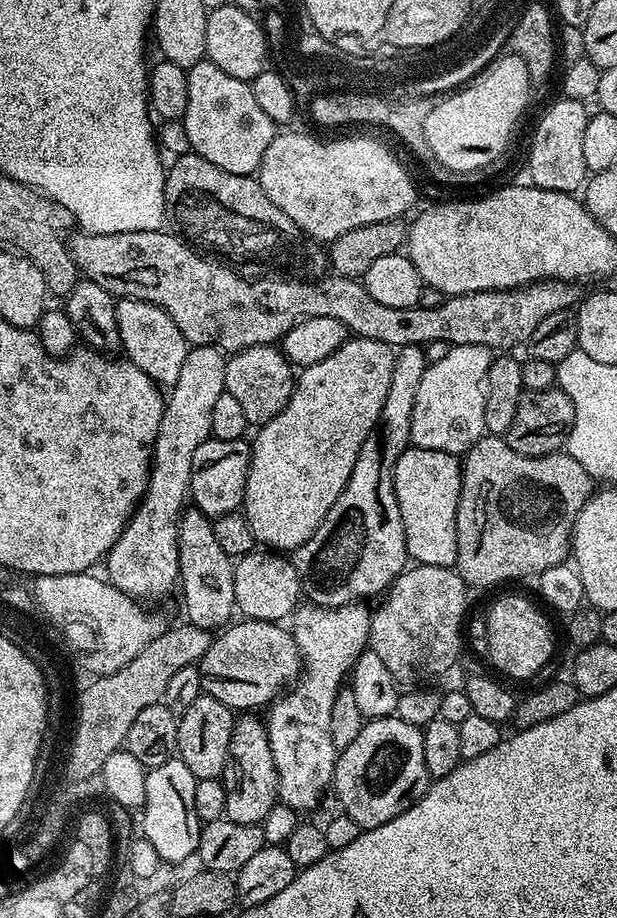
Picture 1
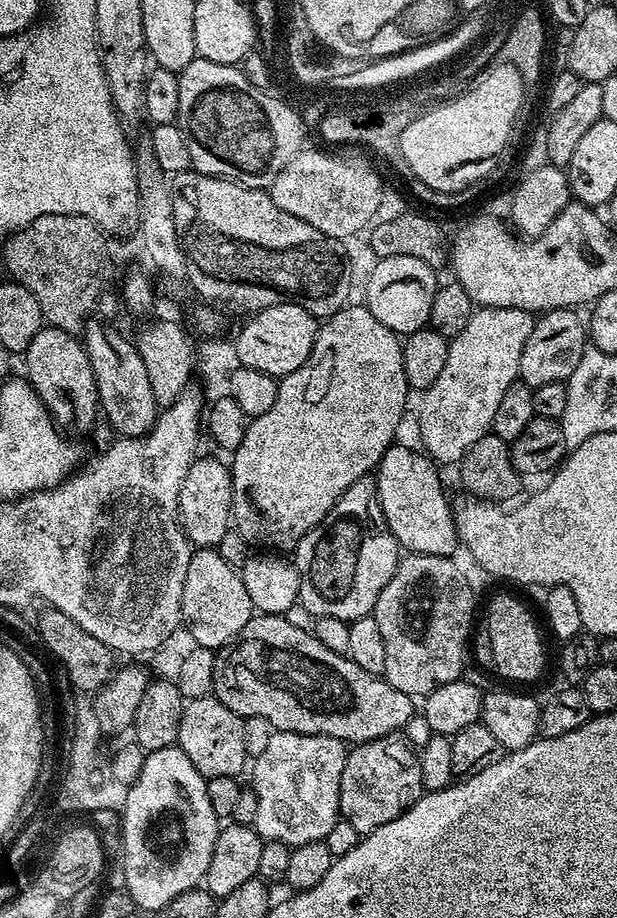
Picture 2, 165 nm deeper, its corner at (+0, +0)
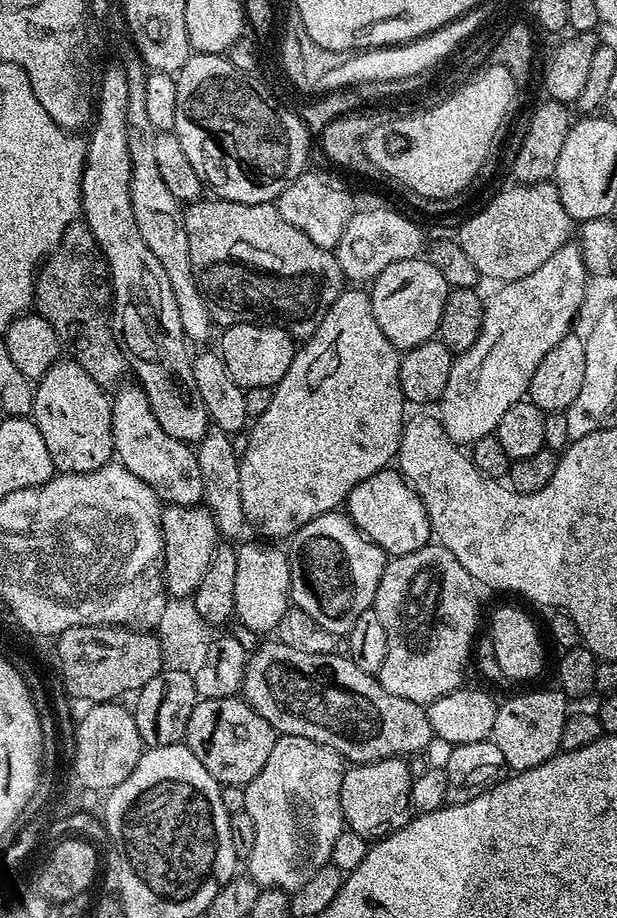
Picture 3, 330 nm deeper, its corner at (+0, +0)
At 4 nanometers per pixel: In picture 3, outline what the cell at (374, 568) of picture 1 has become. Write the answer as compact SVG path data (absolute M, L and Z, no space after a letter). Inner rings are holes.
M343 511L327 512L302 526L287 541L286 553L289 562L291 603L300 607L324 630L337 638L347 637L363 612L372 608L378 590L378 582L384 573L386 553L374 542L370 542L354 526L354 522Z

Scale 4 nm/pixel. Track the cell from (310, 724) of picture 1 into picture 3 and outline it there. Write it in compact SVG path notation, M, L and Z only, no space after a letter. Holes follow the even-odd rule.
M280 736L274 742L274 750L270 750L270 758L266 758L266 766L262 766L262 770L257 776L246 785L245 792L245 808L244 811L250 814L251 820L254 822L254 850L246 858L247 875L252 877L254 883L259 884L261 888L280 888L283 892L289 894L301 888L315 874L317 870L322 870L324 864L329 863L334 850L334 838L338 838L338 834L345 831L346 825L344 815L342 814L342 802L339 796L342 794L342 778L346 771L345 761L334 750L330 750L326 746L322 746L318 742L310 742L310 738L298 738L297 736Z

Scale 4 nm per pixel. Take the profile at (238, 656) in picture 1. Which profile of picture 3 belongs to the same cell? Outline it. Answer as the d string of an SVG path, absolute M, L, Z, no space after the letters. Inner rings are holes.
M272 638L269 644L261 643L249 655L242 699L251 708L258 710L258 714L262 714L262 718L266 718L266 722L270 722L270 726L280 736L310 738L310 742L318 742L334 750L352 764L369 764L391 756L411 758L423 753L423 748L434 740L425 705L390 694L373 673L358 670L358 666L354 666L354 662L339 651L308 654L294 650L276 638Z

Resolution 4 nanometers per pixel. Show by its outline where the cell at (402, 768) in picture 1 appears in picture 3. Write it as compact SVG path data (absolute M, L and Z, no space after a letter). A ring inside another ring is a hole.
M399 756L375 760L369 764L352 764L342 778L342 814L347 831L362 834L369 842L385 839L399 828L409 827L410 790L413 778L409 761Z

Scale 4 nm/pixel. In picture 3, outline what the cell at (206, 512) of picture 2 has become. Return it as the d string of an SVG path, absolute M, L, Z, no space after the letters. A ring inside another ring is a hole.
M173 504L161 511L160 529L164 539L164 587L169 597L191 597L210 567L216 545L222 540L215 520L207 507Z

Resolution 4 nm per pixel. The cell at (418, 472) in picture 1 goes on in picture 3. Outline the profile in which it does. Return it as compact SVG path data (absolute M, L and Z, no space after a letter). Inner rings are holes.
M392 466L366 478L366 482L358 482L358 486L350 490L346 514L359 532L370 542L377 544L389 557L422 550L433 539L430 518L426 514L422 498L418 498L407 480Z

